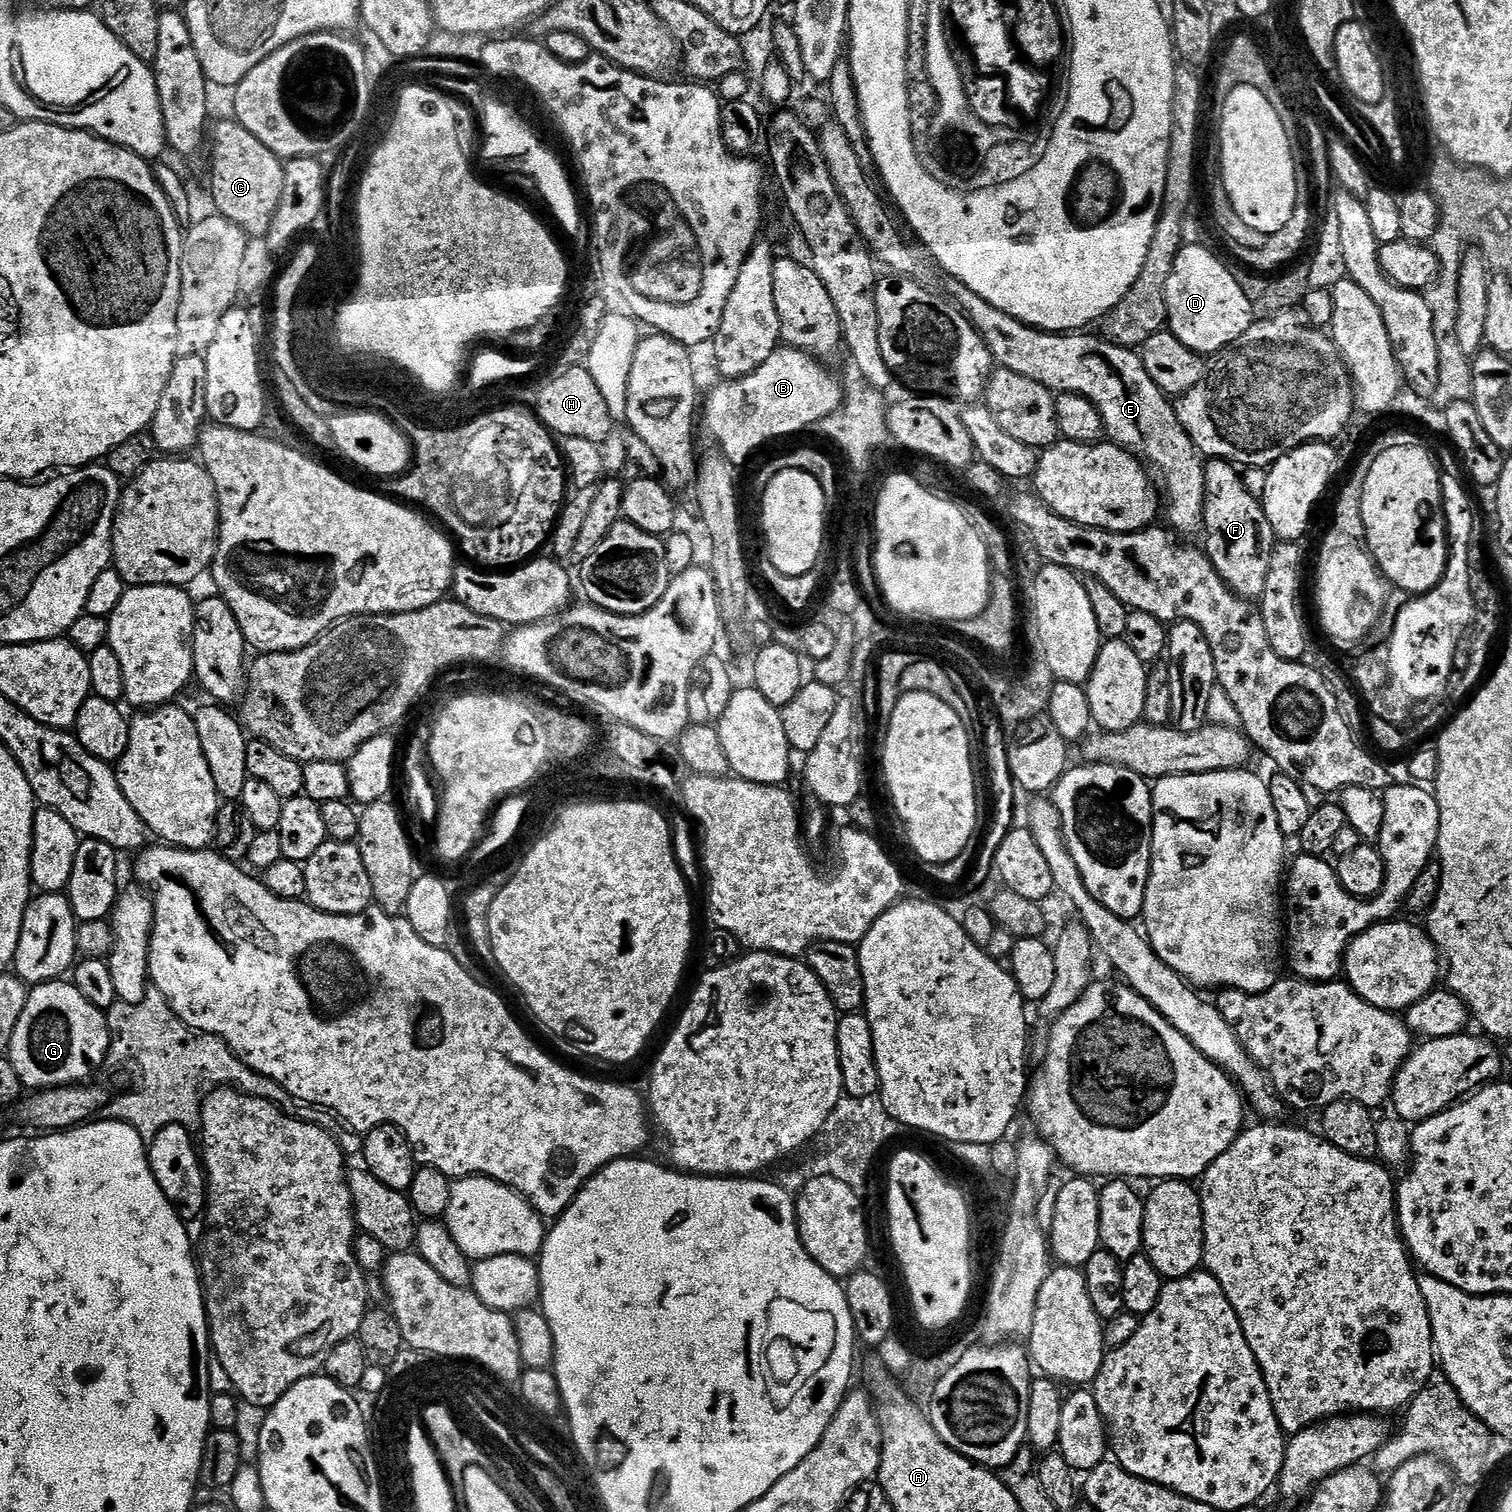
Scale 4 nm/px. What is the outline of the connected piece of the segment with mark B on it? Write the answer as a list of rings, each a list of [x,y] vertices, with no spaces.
[[[777,348],[754,374],[741,380],[724,380],[702,404],[702,428],[716,439],[715,447],[734,466],[756,452],[767,440],[792,436],[811,424],[819,425],[840,410],[845,391],[841,381],[827,372],[825,365],[797,348]]]

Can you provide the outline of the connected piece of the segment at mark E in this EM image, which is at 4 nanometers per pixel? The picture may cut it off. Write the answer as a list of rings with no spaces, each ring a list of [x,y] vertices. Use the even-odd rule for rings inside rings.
[[[945,279],[944,288],[954,298],[962,313],[963,319],[972,325],[973,330],[982,337],[985,346],[990,350],[993,361],[1006,370],[1014,370],[1014,374],[1022,374],[1022,378],[1032,378],[1042,386],[1046,386],[1054,394],[1078,394],[1086,398],[1098,410],[1104,423],[1107,439],[1125,448],[1137,460],[1143,462],[1149,469],[1161,468],[1158,484],[1162,489],[1163,499],[1168,508],[1168,520],[1171,531],[1181,537],[1189,538],[1201,531],[1204,522],[1204,465],[1201,453],[1197,452],[1190,434],[1178,422],[1173,401],[1164,395],[1156,383],[1146,374],[1144,357],[1139,351],[1112,344],[1111,341],[1088,334],[1057,334],[1042,332],[1015,320],[1012,316],[990,306],[984,298],[978,298],[974,290],[970,290],[962,282]]]

